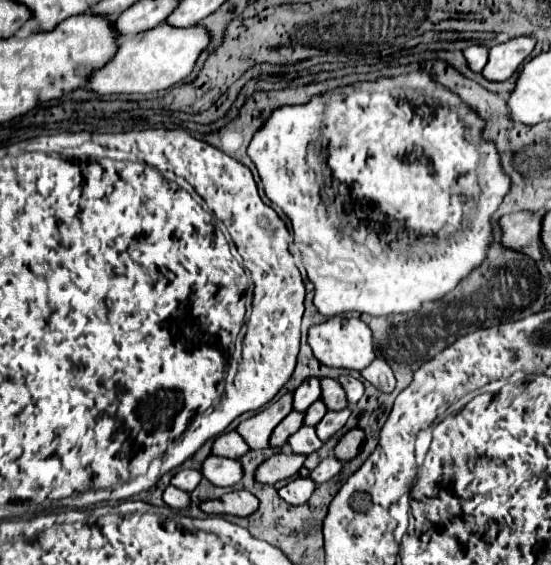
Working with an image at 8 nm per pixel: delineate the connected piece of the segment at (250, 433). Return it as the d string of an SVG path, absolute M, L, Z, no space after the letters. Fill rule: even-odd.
M285 393L281 399L267 405L263 411L255 413L253 417L243 419L237 425L237 433L245 439L249 449L265 449L269 447L269 437L273 429L291 413L291 393Z

